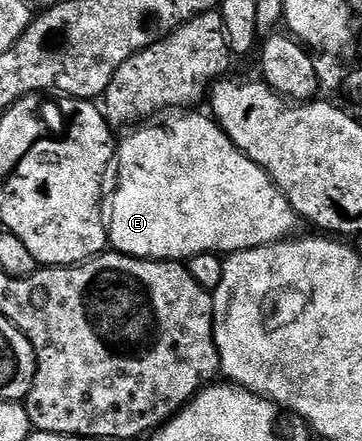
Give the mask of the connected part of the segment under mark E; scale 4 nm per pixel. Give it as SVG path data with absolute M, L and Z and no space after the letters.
M169 111L160 119L152 123L145 123L140 126L130 137L120 138L115 149L115 173L117 169L117 190L113 193L113 206L107 209L107 228L109 231L109 245L118 253L125 253L128 257L142 257L148 261L180 261L188 262L190 257L203 255L204 253L215 253L218 255L228 255L238 253L244 249L254 249L264 245L275 245L284 242L294 236L293 228L299 225L299 218L296 211L291 207L291 203L285 198L280 187L273 182L249 156L226 135L217 124L216 120L208 112L201 111Z

